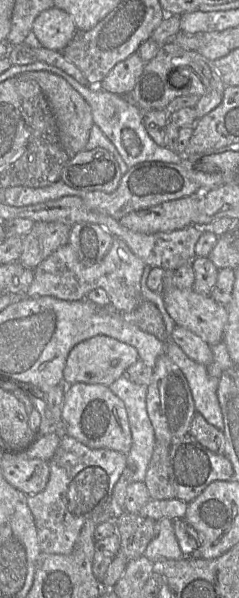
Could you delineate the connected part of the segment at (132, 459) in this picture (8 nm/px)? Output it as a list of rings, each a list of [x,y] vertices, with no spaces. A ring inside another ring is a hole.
[[[124,374],[109,388],[123,401],[131,429],[132,446],[127,454],[127,466],[133,470],[130,483],[144,482],[156,444],[146,406],[148,386],[136,384]]]

